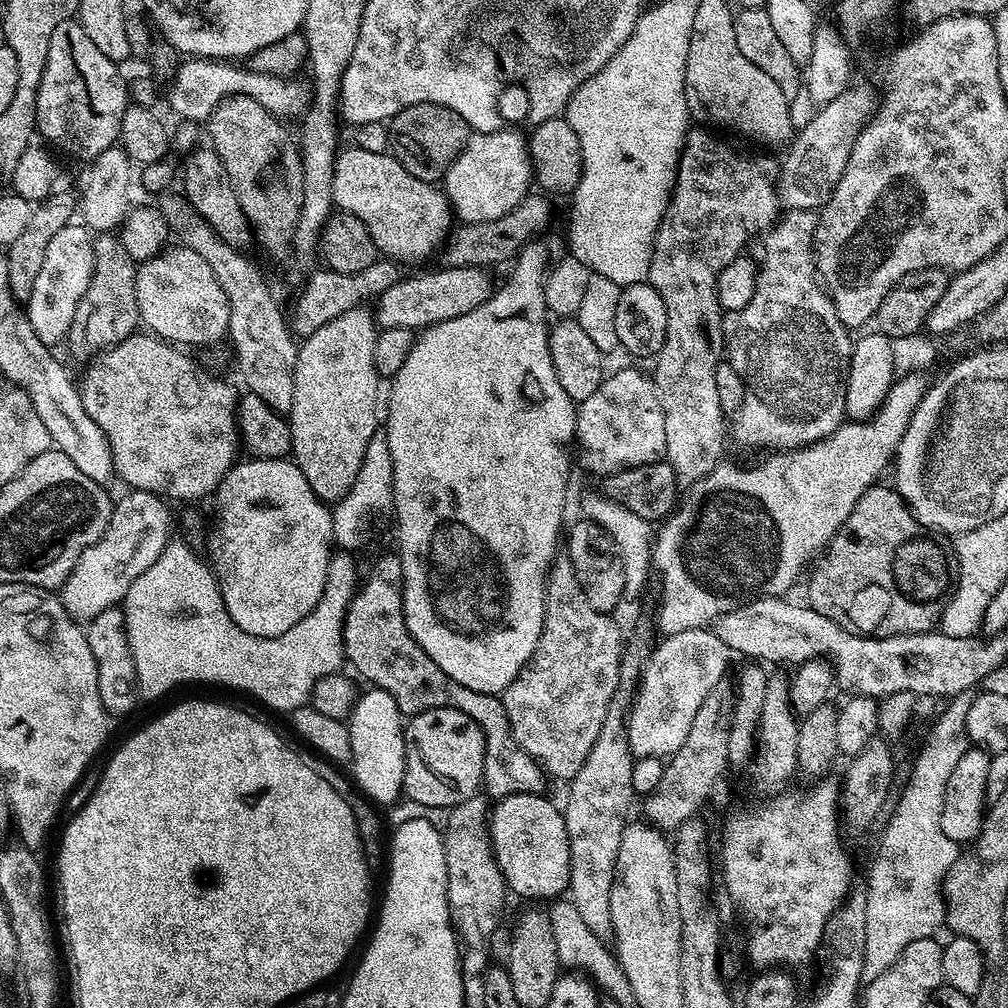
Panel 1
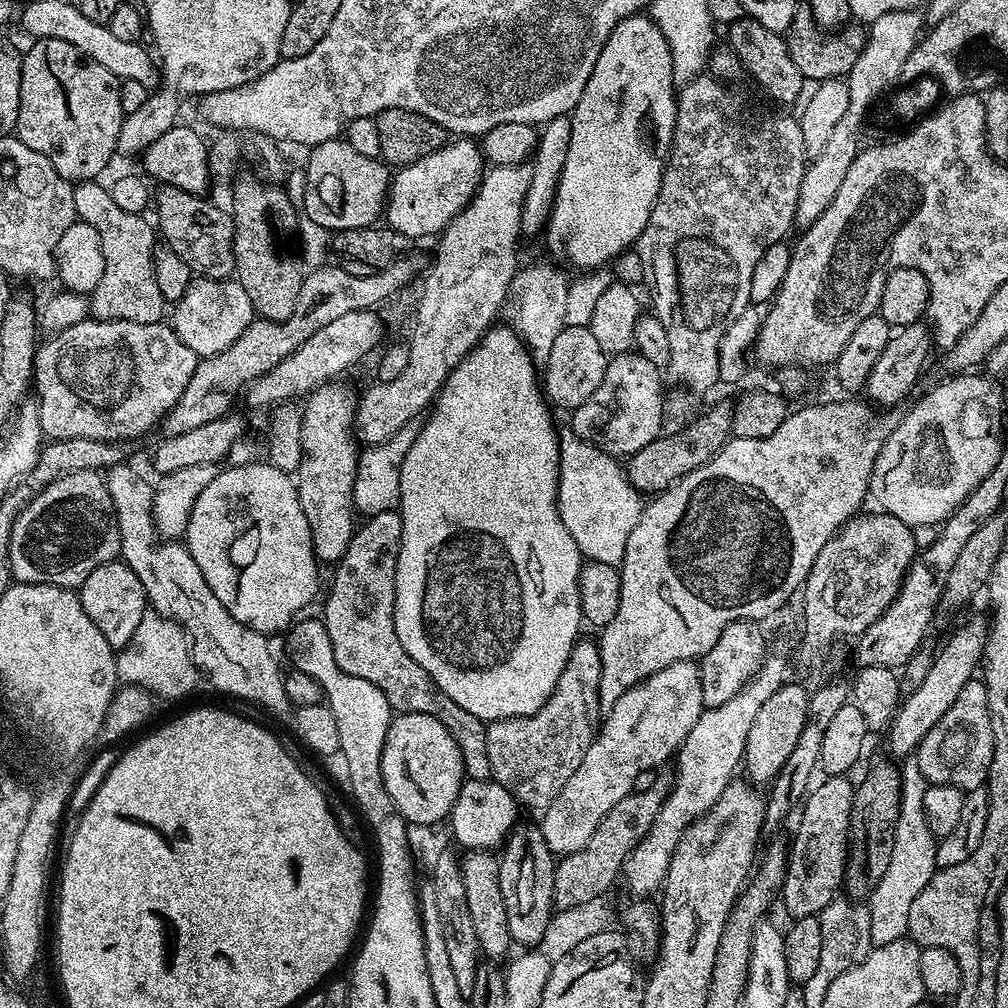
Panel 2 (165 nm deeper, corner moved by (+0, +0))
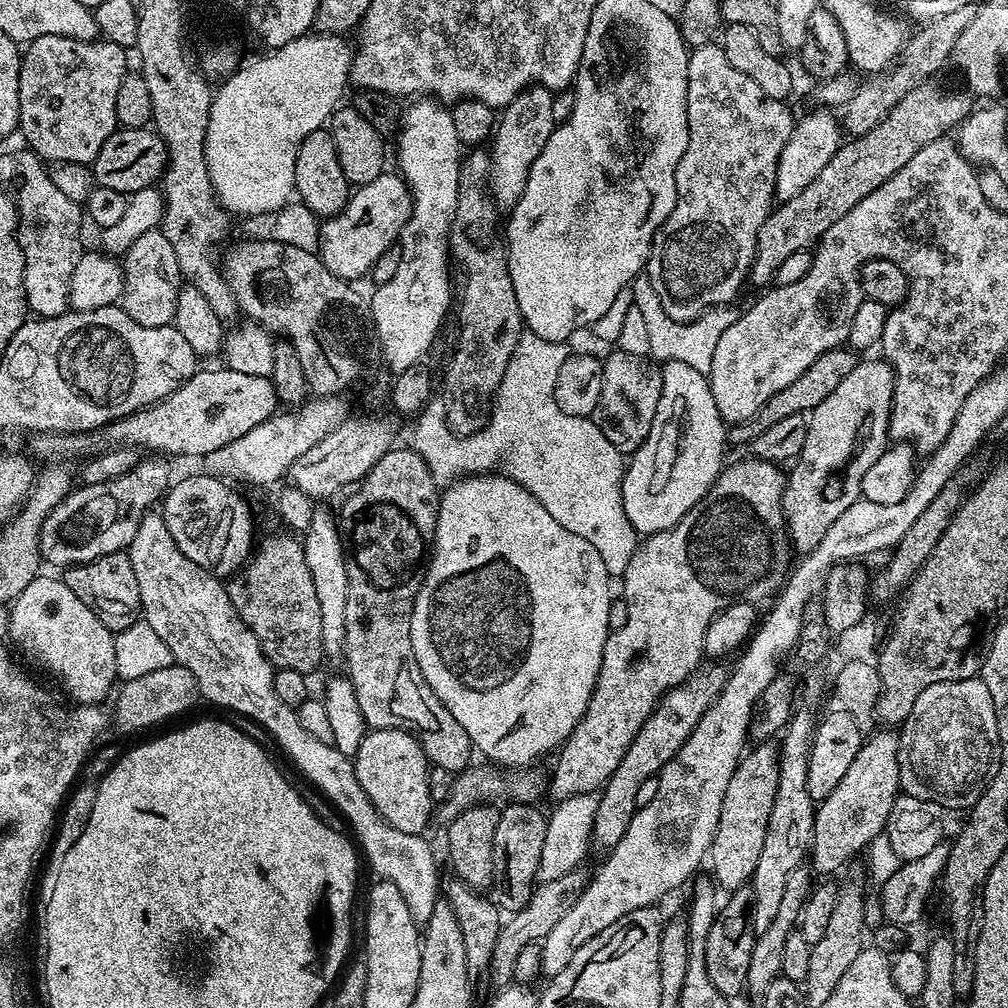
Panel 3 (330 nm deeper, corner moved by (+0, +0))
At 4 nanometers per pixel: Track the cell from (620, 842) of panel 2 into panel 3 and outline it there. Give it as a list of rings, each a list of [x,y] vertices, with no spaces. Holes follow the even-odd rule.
[[[577,870],[570,874],[562,874],[562,878],[554,878],[554,882],[537,883],[532,890],[530,902],[526,902],[522,910],[511,913],[501,923],[500,933],[494,942],[494,954],[490,957],[490,966],[487,970],[487,975],[492,976],[496,986],[507,986],[513,983],[514,962],[523,947],[543,942],[546,934],[550,934],[550,930],[554,930],[554,925],[566,915],[566,910],[570,910],[570,906],[578,902],[586,883],[586,876],[582,873],[583,871]]]

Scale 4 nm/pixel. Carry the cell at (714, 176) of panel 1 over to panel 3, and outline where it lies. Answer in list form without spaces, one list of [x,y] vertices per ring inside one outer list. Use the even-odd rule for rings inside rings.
[[[719,43],[689,51],[686,154],[682,154],[676,171],[674,210],[654,234],[646,265],[650,283],[670,318],[686,323],[709,308],[731,305],[749,279],[756,257],[756,235],[774,207],[778,158],[794,127],[794,115],[788,106],[783,100],[770,98],[742,70],[734,70]]]

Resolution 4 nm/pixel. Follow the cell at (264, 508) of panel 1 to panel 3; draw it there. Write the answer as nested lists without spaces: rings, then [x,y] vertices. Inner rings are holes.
[[[207,474],[188,476],[169,487],[163,497],[162,515],[170,538],[198,566],[207,568],[217,578],[228,578],[248,563],[253,553],[252,512],[248,504],[235,492],[235,487]]]

